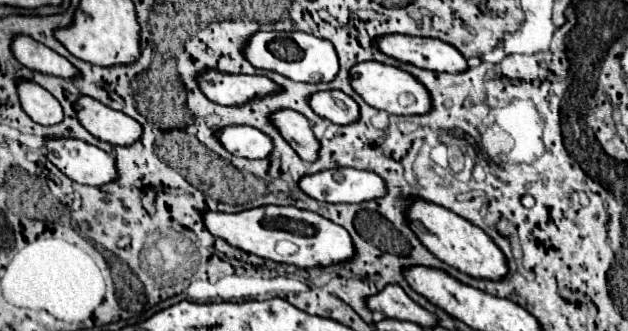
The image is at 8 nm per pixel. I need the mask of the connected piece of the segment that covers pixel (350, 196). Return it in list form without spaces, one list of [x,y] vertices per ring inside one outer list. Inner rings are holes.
[[[356,168],[322,170],[318,174],[304,176],[300,180],[300,188],[316,200],[334,204],[358,204],[382,198],[388,192],[382,176],[370,170]]]

